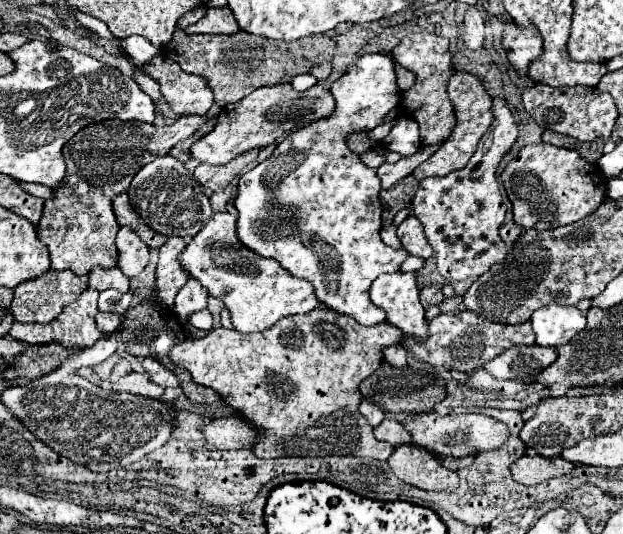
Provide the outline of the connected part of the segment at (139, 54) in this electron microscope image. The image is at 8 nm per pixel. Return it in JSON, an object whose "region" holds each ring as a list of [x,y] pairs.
{"region":[[[132,35],[132,37],[128,37],[128,39],[122,39],[120,45],[124,47],[124,51],[132,57],[132,61],[134,61],[136,65],[148,63],[150,57],[154,57],[154,55],[158,53],[158,49],[156,49],[152,43],[148,43],[144,37],[134,37],[134,35]]]}

